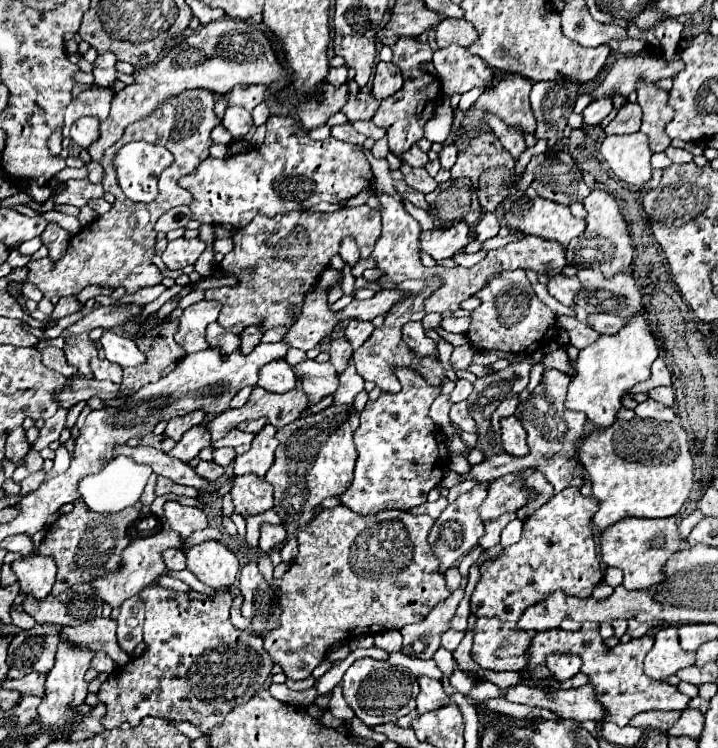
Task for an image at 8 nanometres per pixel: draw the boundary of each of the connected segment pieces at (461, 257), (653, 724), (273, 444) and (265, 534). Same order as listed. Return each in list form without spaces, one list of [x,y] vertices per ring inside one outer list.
[[[480,250],[477,253],[468,254],[468,253],[457,253],[452,257],[452,260],[461,266],[474,266],[480,260],[482,260],[486,255],[487,250]]]
[[[651,710],[651,712],[641,712],[631,718],[631,726],[639,726],[643,730],[653,728],[653,730],[663,730],[667,732],[677,720],[679,712],[661,712],[661,710]]]
[[[265,424],[261,428],[261,432],[255,434],[251,448],[245,454],[239,454],[235,458],[235,476],[243,476],[243,474],[257,474],[257,476],[265,476],[267,470],[273,464],[273,452],[277,448],[277,428],[271,424]]]
[[[263,522],[261,524],[261,538],[259,538],[259,548],[265,552],[265,550],[273,550],[275,546],[279,546],[281,542],[285,542],[287,538],[287,532],[285,532],[285,526],[279,524],[279,526],[273,526],[273,524],[267,524]]]

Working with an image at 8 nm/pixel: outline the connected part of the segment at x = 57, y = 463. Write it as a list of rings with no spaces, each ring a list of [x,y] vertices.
[[[60,445],[60,447],[55,451],[54,465],[50,472],[47,473],[44,481],[48,481],[50,478],[54,477],[58,473],[65,472],[70,465],[70,456],[67,449]]]

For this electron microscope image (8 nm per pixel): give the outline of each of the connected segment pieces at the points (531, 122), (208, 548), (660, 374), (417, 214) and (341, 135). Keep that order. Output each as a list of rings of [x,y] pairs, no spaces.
[[[513,74],[511,76],[505,76],[503,80],[497,80],[491,88],[487,88],[485,94],[481,94],[481,98],[467,112],[461,112],[458,107],[453,110],[454,119],[452,130],[477,126],[483,120],[483,112],[489,110],[489,112],[497,114],[509,126],[519,126],[523,132],[533,132],[537,122],[535,122],[535,116],[533,116],[533,110],[531,110],[531,102],[529,102],[531,86],[533,86],[531,80],[527,80],[523,76],[513,76]]]
[[[209,540],[189,548],[187,570],[191,570],[205,586],[229,588],[239,572],[237,556],[221,542]]]
[[[655,360],[653,366],[651,366],[651,378],[645,380],[645,382],[639,382],[631,388],[631,394],[637,394],[637,392],[649,392],[651,388],[657,388],[657,386],[669,386],[671,384],[671,374],[665,366],[663,360]]]
[[[403,200],[403,206],[405,206],[405,210],[419,222],[421,230],[432,230],[435,228],[435,224],[433,224],[433,220],[431,220],[431,214],[429,214],[428,211],[415,208],[409,200]]]
[[[351,124],[333,126],[333,128],[331,128],[331,134],[333,134],[333,138],[343,140],[343,142],[349,142],[349,144],[363,144],[363,142],[365,142],[365,136],[359,134]]]

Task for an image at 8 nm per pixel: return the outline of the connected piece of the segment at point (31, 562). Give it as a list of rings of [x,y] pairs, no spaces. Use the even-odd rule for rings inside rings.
[[[27,556],[23,560],[15,560],[11,564],[11,570],[17,576],[23,596],[43,598],[55,584],[55,562],[45,556]]]

